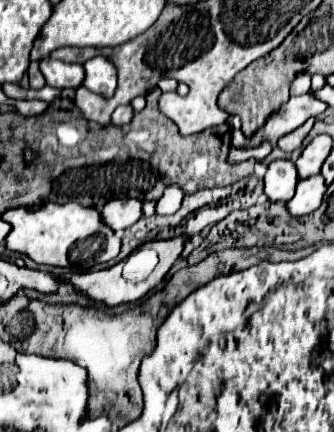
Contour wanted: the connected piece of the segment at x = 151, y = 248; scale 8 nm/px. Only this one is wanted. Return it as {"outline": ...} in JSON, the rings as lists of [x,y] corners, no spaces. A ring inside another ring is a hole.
{"outline":[[[180,235],[174,239],[166,239],[166,241],[148,241],[140,245],[130,257],[116,263],[114,267],[94,271],[94,273],[82,273],[82,275],[66,273],[60,279],[64,279],[66,283],[72,283],[78,291],[82,291],[90,299],[104,301],[108,307],[116,307],[122,303],[134,303],[142,299],[150,289],[154,289],[164,279],[164,273],[168,273],[174,261],[180,257],[186,239],[188,239],[186,235]]]}

